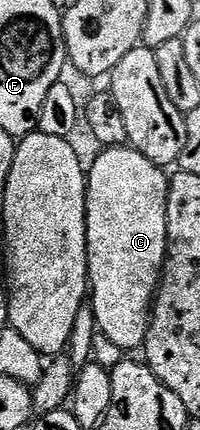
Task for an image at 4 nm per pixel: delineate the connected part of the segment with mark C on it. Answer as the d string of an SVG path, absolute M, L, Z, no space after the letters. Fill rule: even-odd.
M118 147L116 149L102 148L101 154L87 169L87 188L85 190L85 222L87 223L87 255L89 256L89 283L91 286L91 312L96 325L111 344L117 349L140 350L145 343L145 336L149 330L151 310L157 295L157 286L161 284L161 270L165 267L165 253L169 249L167 239L167 199L169 198L169 182L166 170L162 166L151 163L142 153L132 147Z

